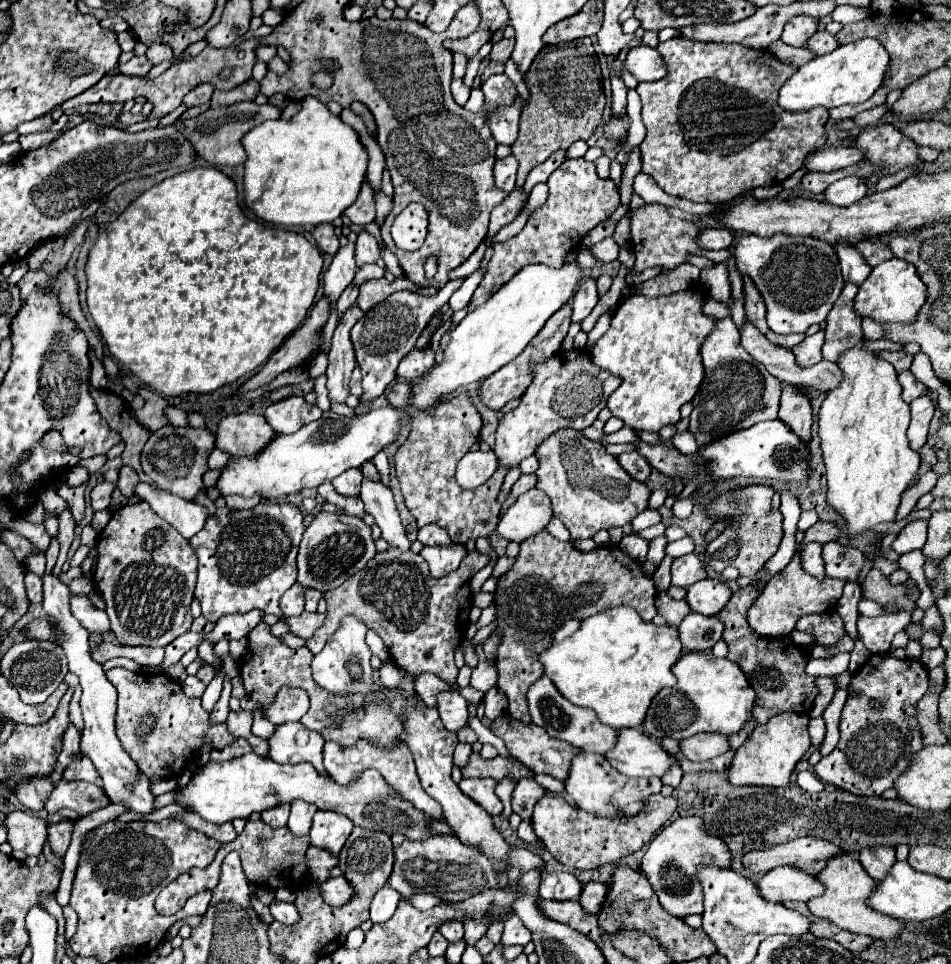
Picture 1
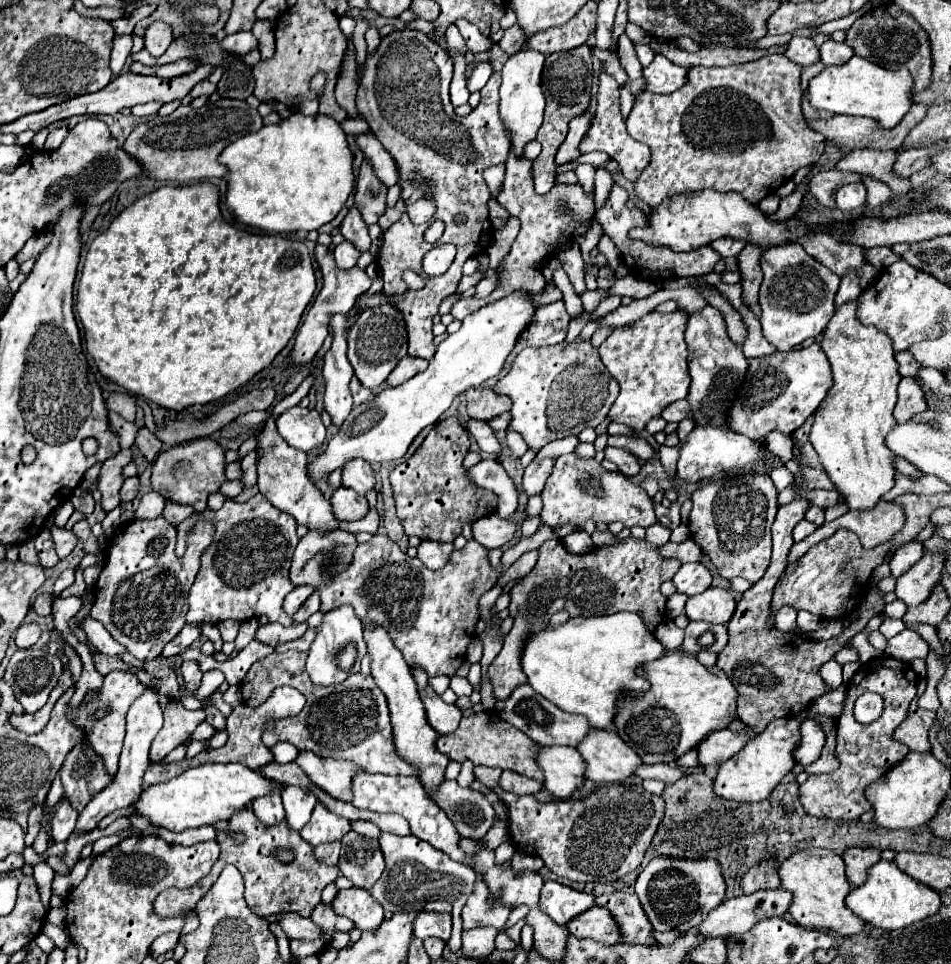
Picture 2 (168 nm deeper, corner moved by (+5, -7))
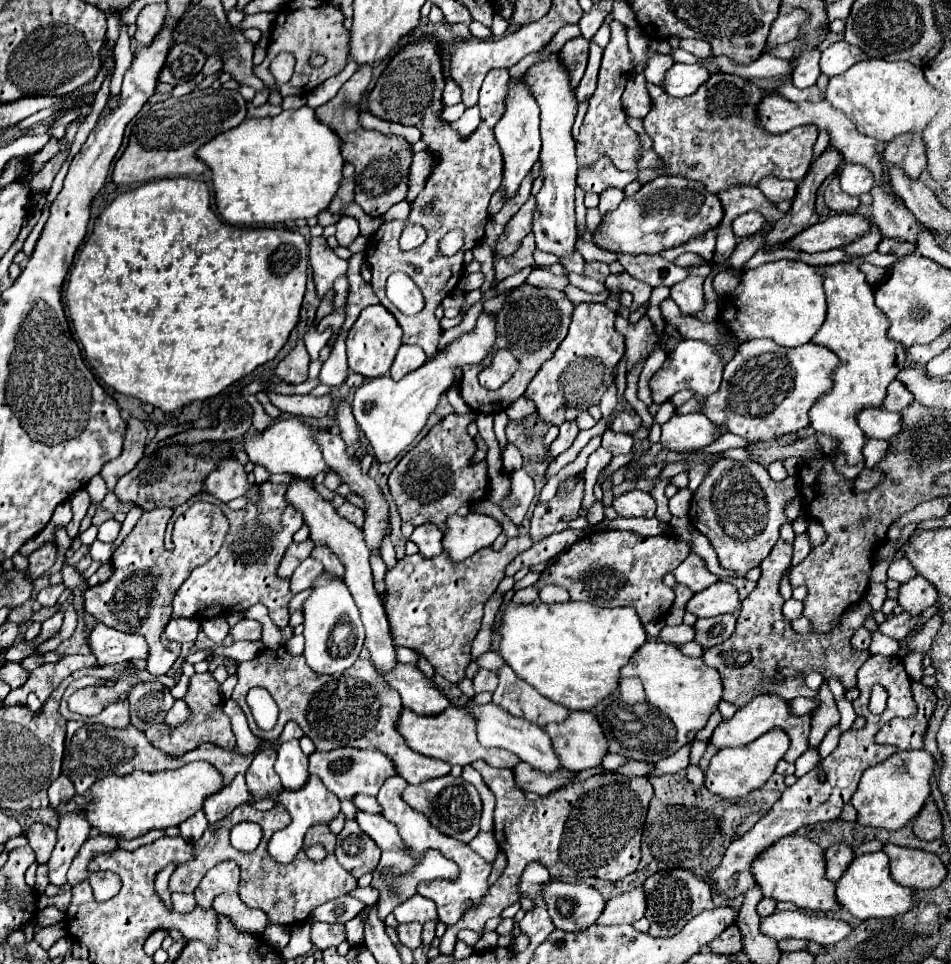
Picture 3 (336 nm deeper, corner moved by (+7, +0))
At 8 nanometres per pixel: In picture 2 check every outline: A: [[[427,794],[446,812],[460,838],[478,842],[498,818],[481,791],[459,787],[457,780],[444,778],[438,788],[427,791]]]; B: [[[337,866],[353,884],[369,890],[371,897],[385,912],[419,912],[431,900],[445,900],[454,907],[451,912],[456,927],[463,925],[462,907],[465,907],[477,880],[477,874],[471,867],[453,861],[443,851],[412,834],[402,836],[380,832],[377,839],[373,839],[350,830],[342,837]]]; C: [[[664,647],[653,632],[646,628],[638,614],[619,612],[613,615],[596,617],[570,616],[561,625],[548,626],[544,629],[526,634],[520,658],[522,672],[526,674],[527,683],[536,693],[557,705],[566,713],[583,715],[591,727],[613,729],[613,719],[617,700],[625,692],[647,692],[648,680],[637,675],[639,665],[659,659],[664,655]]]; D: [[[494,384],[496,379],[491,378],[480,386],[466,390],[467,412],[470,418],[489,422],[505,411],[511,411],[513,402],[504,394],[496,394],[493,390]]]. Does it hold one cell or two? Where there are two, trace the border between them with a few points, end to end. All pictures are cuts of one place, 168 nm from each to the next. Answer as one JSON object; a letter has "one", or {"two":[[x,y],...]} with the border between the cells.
{"A":"one","B":{"two":[[377,839],[378,846],[383,855],[384,867],[379,877],[369,889]]},"C":"one","D":"one"}

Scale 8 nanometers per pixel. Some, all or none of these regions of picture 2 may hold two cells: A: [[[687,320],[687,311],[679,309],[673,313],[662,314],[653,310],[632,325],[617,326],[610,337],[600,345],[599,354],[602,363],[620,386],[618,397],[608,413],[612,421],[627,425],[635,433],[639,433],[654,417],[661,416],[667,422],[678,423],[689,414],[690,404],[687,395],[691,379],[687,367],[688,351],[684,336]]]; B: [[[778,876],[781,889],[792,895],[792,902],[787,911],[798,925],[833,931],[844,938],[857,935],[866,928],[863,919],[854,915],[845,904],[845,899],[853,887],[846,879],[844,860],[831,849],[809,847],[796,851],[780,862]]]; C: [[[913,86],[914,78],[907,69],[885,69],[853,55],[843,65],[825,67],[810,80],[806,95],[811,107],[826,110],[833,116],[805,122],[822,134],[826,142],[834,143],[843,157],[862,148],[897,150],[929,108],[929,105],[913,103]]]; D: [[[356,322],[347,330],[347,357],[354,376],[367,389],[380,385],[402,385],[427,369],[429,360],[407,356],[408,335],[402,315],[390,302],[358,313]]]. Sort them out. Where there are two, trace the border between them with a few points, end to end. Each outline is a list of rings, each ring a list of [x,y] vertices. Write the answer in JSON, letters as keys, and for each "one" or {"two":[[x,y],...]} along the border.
{"A":{"two":[[686,398],[679,398],[670,402],[661,411],[661,415]]},"B":"one","C":{"two":[[913,103],[901,121],[890,129],[880,127],[869,117],[833,114]]},"D":{"two":[[406,356],[395,365],[386,377],[385,383]]}}

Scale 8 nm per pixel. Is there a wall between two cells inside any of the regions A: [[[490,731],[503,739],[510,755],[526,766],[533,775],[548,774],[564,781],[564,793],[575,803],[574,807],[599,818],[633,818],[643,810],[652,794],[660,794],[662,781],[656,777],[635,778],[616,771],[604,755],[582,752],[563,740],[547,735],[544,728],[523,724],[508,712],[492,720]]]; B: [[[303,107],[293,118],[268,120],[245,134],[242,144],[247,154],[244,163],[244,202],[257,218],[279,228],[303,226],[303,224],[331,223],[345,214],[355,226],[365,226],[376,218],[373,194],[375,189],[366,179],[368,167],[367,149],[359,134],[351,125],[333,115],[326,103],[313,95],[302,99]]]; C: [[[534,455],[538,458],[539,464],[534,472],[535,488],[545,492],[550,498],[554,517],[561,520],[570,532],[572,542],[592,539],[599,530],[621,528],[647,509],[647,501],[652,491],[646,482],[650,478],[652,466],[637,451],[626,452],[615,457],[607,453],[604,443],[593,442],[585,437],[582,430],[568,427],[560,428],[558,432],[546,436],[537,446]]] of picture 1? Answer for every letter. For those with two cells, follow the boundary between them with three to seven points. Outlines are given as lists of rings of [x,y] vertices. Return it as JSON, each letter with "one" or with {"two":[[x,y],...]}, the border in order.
{"A":{"two":[[581,750],[572,758],[570,769],[564,781]]},"B":{"two":[[365,178],[360,185],[356,198],[344,213]]},"C":{"two":[[616,456],[618,463],[632,477],[645,483]]}}

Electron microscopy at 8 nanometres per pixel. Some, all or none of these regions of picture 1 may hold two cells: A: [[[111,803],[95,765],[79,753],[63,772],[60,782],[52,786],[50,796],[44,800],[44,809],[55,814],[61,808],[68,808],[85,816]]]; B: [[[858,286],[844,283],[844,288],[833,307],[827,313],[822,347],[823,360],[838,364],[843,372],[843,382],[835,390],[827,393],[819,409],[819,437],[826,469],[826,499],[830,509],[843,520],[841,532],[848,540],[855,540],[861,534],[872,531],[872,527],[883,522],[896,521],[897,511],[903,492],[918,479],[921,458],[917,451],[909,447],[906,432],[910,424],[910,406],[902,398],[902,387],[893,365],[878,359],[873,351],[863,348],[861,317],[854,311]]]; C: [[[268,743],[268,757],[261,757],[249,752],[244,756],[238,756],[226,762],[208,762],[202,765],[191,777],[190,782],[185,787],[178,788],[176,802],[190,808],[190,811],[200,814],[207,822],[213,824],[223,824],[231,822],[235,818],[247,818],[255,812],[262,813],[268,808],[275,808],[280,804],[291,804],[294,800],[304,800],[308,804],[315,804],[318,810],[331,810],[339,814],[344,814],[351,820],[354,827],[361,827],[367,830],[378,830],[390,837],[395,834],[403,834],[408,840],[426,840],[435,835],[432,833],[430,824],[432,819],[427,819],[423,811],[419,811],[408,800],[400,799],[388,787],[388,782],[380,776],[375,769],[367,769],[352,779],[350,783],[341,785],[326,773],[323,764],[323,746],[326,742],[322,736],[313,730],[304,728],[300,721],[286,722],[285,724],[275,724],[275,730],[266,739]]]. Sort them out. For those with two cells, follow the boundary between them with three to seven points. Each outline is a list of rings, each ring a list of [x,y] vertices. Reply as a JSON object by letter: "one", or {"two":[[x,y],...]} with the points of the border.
{"A":{"two":[[63,778],[84,780],[102,788]]},"B":{"two":[[861,343],[859,342],[849,348],[836,362]]},"C":{"two":[[267,757],[280,763],[307,761],[319,772],[325,773]]}}

